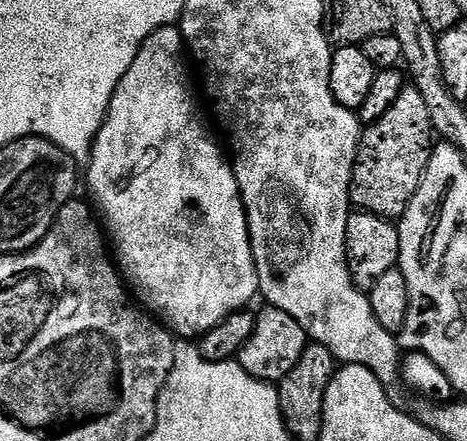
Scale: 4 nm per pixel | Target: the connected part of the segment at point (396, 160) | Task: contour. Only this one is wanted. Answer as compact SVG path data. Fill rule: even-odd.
M404 86L397 102L385 110L380 120L368 124L362 129L359 137L359 153L355 156L355 169L351 175L351 202L356 209L372 212L385 220L398 221L409 206L417 186L427 169L433 147L433 129L429 110L425 107L425 98L414 86Z

